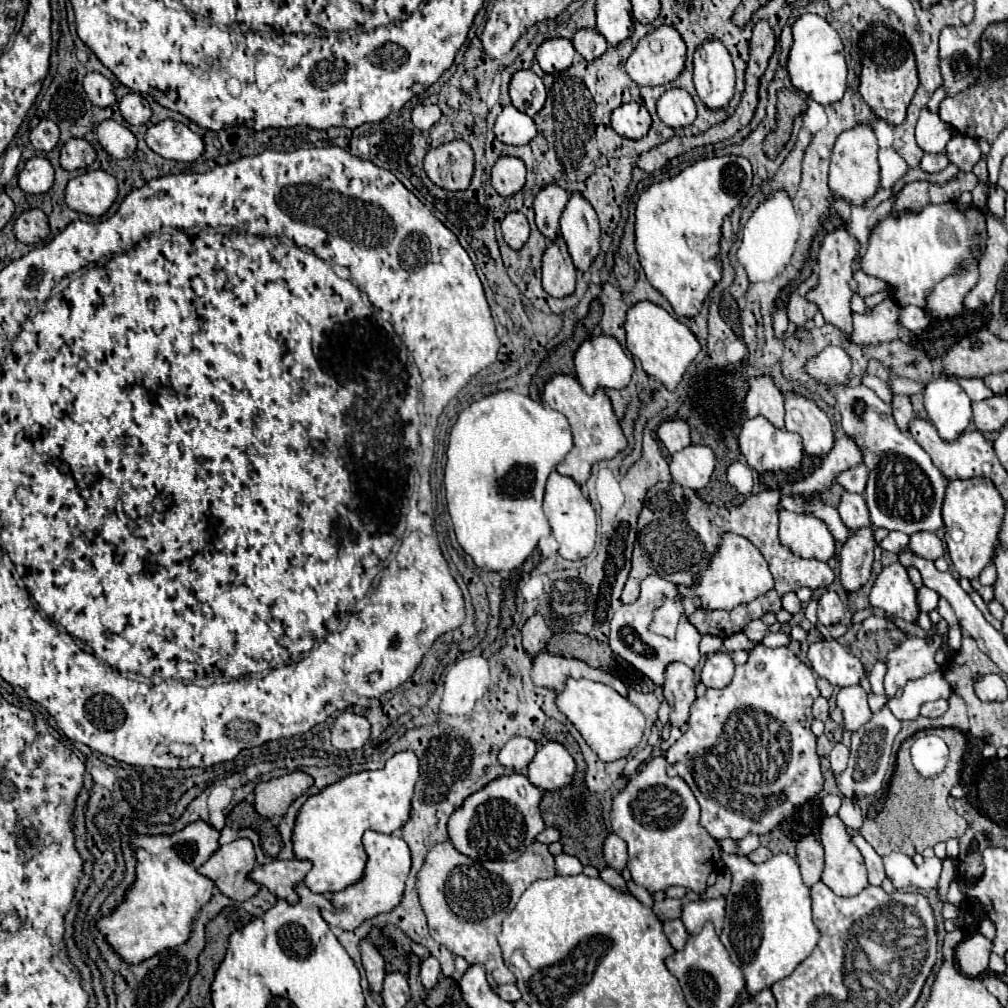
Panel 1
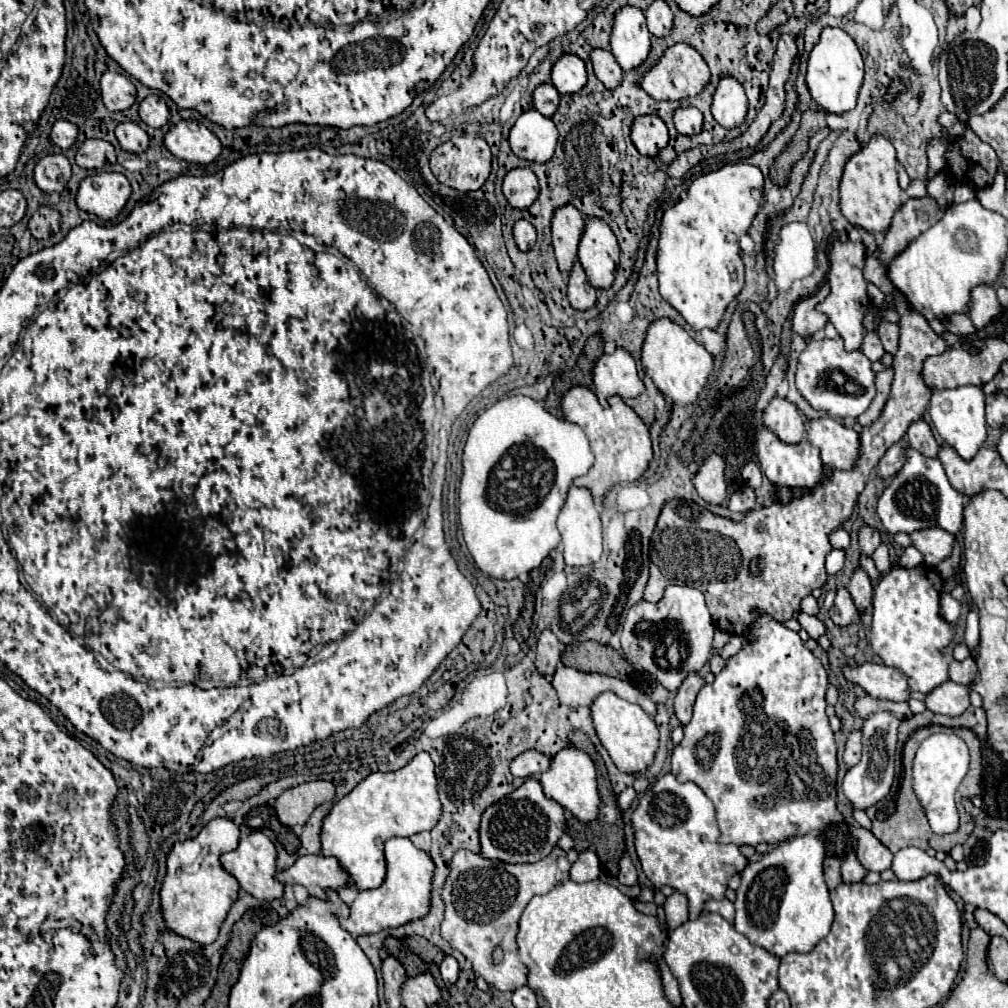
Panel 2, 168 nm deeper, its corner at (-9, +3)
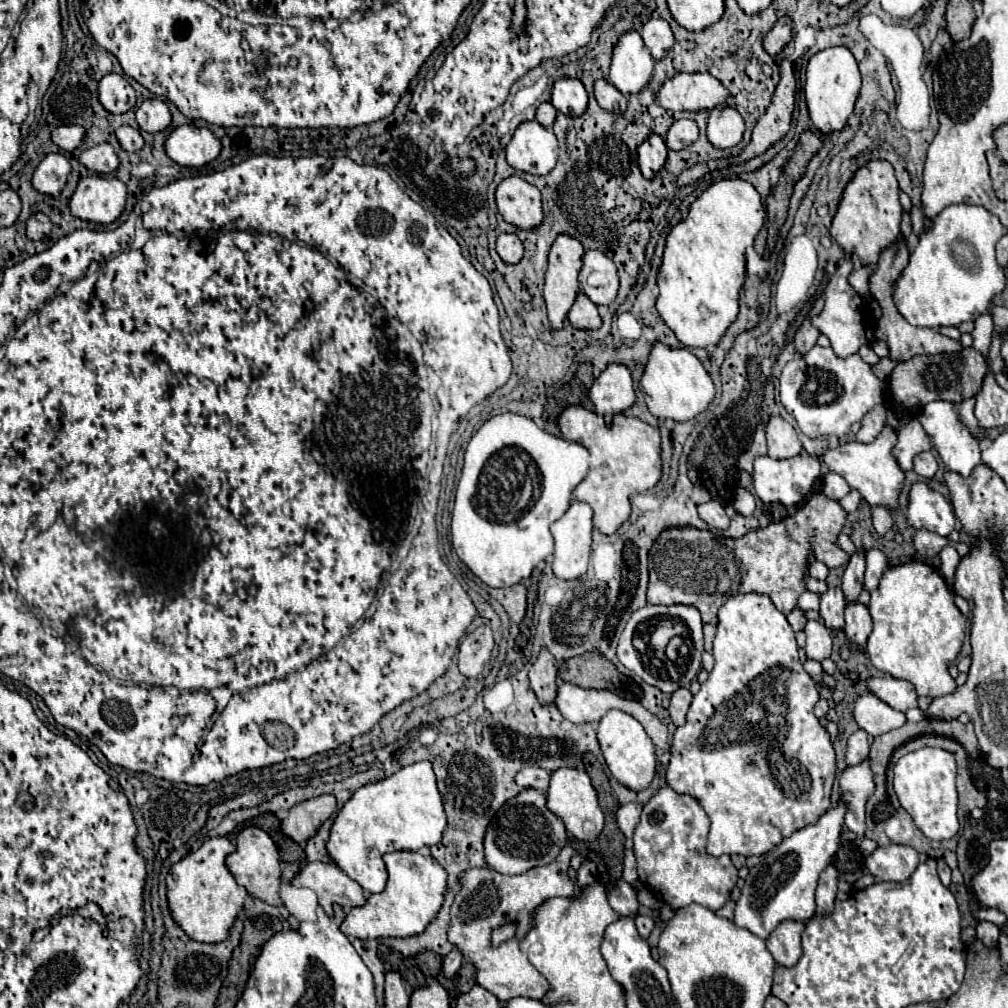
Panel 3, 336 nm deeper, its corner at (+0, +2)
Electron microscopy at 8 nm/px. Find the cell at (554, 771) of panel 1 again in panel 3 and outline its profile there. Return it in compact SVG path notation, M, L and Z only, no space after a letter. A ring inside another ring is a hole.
M558 767L556 771L550 773L550 787L546 791L546 807L554 815L558 815L564 821L568 833L572 833L580 841L594 841L604 827L604 813L598 805L596 791L590 783L590 777L582 769Z

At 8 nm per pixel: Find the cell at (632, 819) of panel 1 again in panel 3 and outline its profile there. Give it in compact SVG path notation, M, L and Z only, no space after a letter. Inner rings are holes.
M662 787L644 807L634 829L636 869L642 883L658 893L672 909L700 903L710 911L718 911L728 899L738 871L730 855L712 857L706 853L710 819L706 811L690 795L678 795L670 787Z

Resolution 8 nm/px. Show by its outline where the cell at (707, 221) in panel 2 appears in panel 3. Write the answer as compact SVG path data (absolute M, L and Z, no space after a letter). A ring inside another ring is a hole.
M720 179L716 183L712 183L702 195L698 195L698 199L690 205L688 209L688 215L684 221L680 221L678 225L674 225L666 237L666 247L664 247L664 255L662 255L662 265L660 265L660 271L658 271L658 277L656 277L656 283L658 283L658 299L656 299L656 309L660 313L660 317L664 319L664 323L676 333L678 341L684 343L686 347L710 347L710 345L716 345L718 339L724 335L724 331L728 329L728 325L736 319L738 315L738 293L744 285L744 277L746 277L746 247L750 247L754 243L754 237L756 233L760 231L762 223L764 223L764 217L766 217L766 211L762 207L762 197L758 195L758 191L752 187L752 183L744 181L744 179Z

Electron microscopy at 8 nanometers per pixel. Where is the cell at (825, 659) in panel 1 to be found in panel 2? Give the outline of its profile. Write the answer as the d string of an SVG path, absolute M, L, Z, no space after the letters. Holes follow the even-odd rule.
M861 664L857 668L843 668L843 674L875 698L891 702L907 702L911 698L907 676L897 668L885 664Z

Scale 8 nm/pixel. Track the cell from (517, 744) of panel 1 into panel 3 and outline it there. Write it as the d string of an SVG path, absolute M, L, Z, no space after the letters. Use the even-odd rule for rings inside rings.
M524 767L522 771L516 773L516 783L520 787L532 787L540 791L548 789L548 779L550 779L550 773L544 771L542 767Z

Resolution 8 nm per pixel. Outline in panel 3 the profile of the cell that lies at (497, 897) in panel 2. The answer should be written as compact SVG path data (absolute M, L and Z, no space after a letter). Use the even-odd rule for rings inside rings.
M564 847L560 855L544 867L528 869L522 875L502 875L490 867L472 867L460 875L460 891L454 897L450 907L452 923L448 929L448 941L454 947L464 951L464 959L476 967L476 981L480 987L492 991L498 999L508 1001L518 995L526 995L532 999L542 999L548 991L548 981L528 963L528 957L518 949L518 943L524 939L532 925L532 911L550 897L570 897L574 893L574 883L568 879L566 871L570 867L570 857L574 855L572 847ZM514 923L516 935L504 943L504 951L496 951L490 947L490 931L504 925Z

